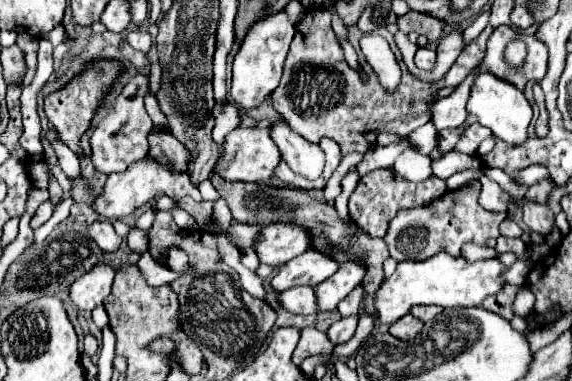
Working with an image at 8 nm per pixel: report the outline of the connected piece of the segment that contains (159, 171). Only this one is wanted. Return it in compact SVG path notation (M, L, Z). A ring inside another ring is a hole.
M139 160L137 164L131 164L125 172L121 174L111 174L103 186L103 192L91 202L91 208L105 218L121 218L131 214L135 208L141 208L149 200L153 200L157 194L167 194L175 202L179 202L183 196L191 196L193 200L201 202L201 194L197 186L191 182L189 174L179 174L179 172L169 172L167 166L155 162L155 160Z

